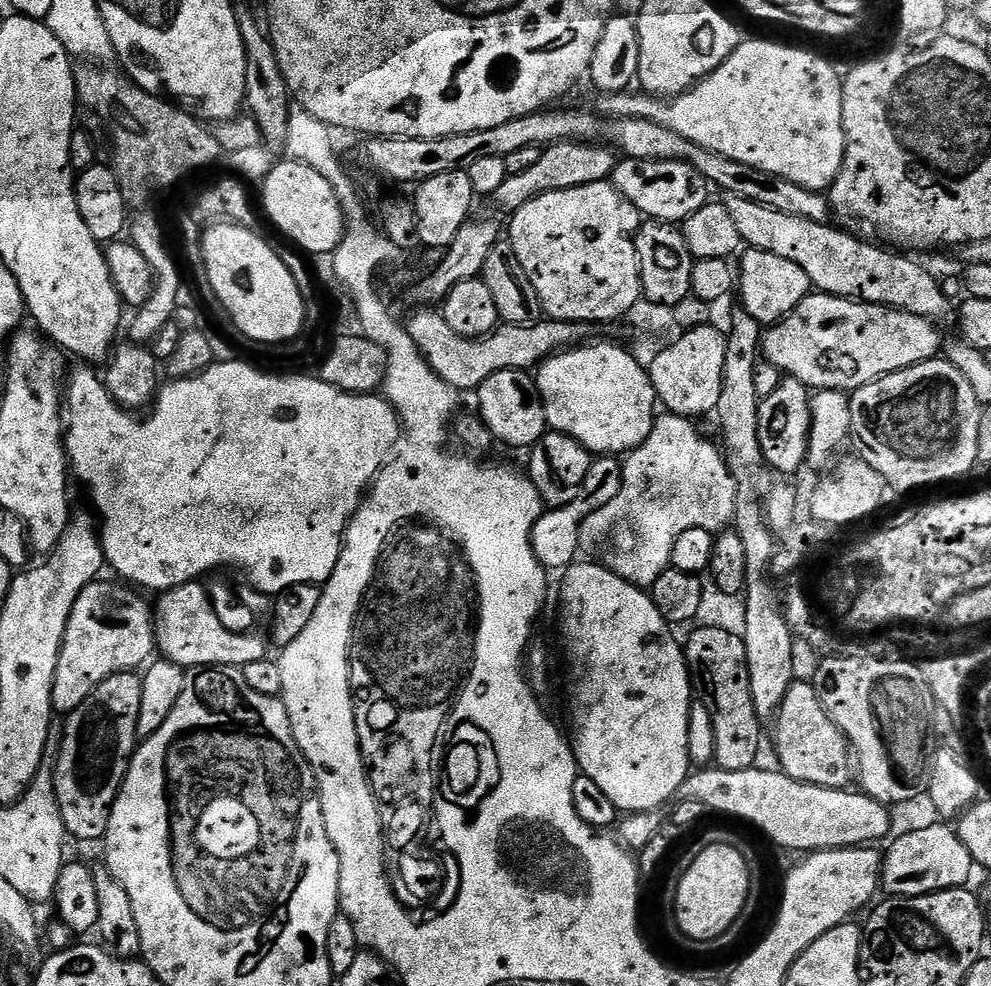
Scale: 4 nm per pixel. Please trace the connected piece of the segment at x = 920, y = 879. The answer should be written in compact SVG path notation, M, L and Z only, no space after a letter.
M947 823L928 824L913 832L904 832L882 856L882 888L889 897L921 896L947 888L962 888L969 883L974 861L970 850L959 835L947 828Z

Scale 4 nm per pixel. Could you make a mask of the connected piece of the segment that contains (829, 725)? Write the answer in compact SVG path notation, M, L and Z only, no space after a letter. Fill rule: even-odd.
M794 682L782 702L779 712L774 717L776 724L776 756L780 759L779 771L798 782L806 782L810 786L823 788L847 789L854 780L854 752L848 742L848 737L840 731L840 727L828 716L828 711L822 706L820 695L811 683Z

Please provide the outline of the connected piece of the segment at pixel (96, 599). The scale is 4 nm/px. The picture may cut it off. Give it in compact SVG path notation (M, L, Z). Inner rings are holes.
M93 582L82 590L82 594L78 594L74 602L74 610L66 622L66 634L62 638L62 650L58 654L58 670L54 670L53 713L73 712L78 706L82 706L82 702L86 702L86 698L103 680L119 672L136 672L143 669L157 651L156 621L150 604L147 604L142 597L135 596L140 594L127 587L124 589L116 584L100 583Z

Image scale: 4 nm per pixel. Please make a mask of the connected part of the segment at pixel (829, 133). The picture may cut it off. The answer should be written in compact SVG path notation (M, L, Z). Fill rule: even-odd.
M745 39L726 58L726 62L719 64L710 75L699 80L694 87L683 92L680 96L668 98L657 98L647 94L635 96L635 91L609 92L601 95L599 111L605 117L621 120L622 118L642 118L650 122L658 122L674 134L682 134L682 138L690 138L690 142L698 142L698 146L706 146L706 150L714 150L714 154L722 154L734 162L742 162L746 166L754 166L758 170L766 170L770 174L778 174L782 178L790 178L790 182L798 182L798 186L806 186L815 192L824 192L831 189L840 167L844 161L844 123L842 122L842 76L828 60L807 52L804 48L787 48L784 44L775 44L772 40L748 40Z

